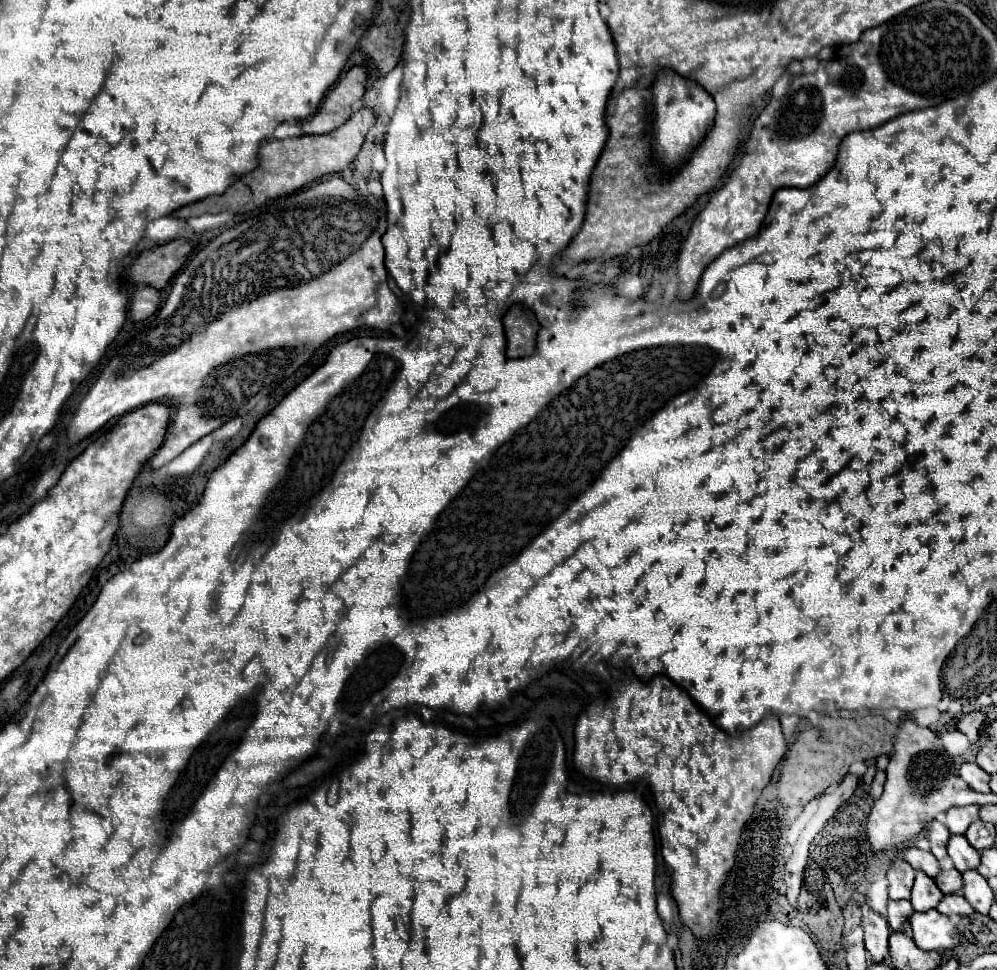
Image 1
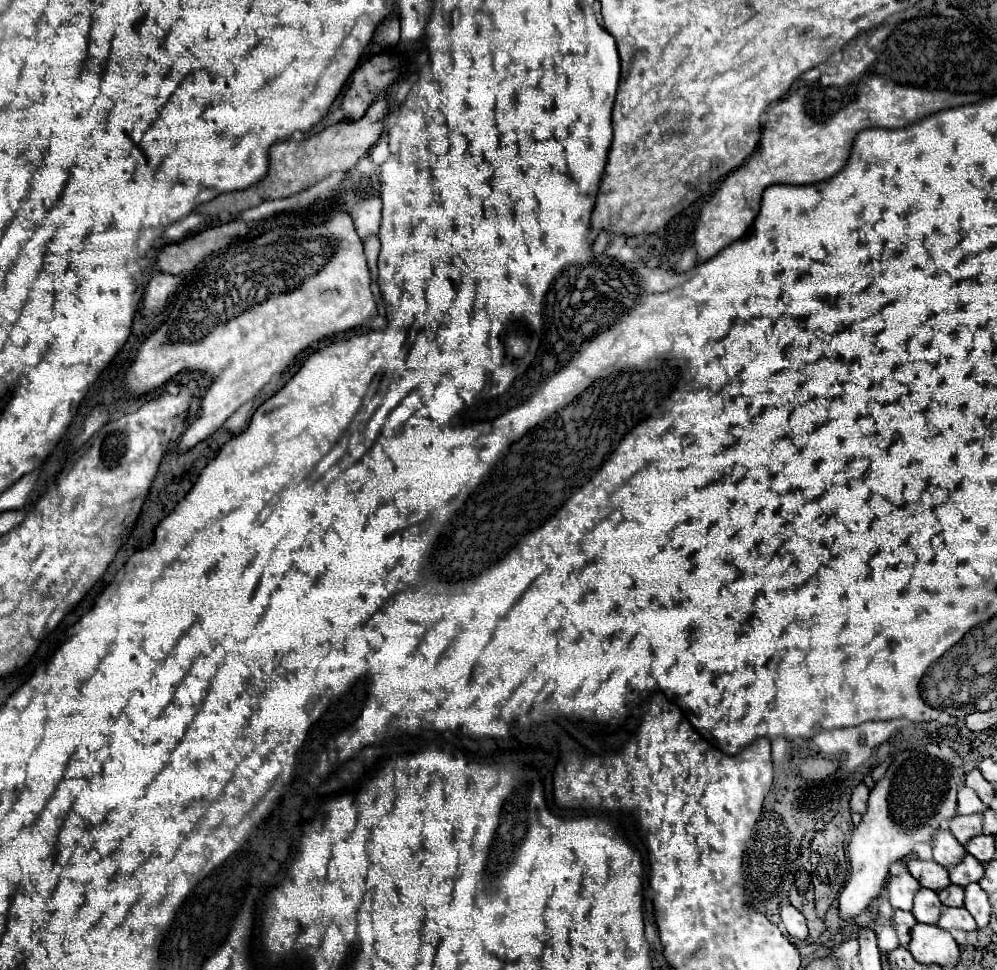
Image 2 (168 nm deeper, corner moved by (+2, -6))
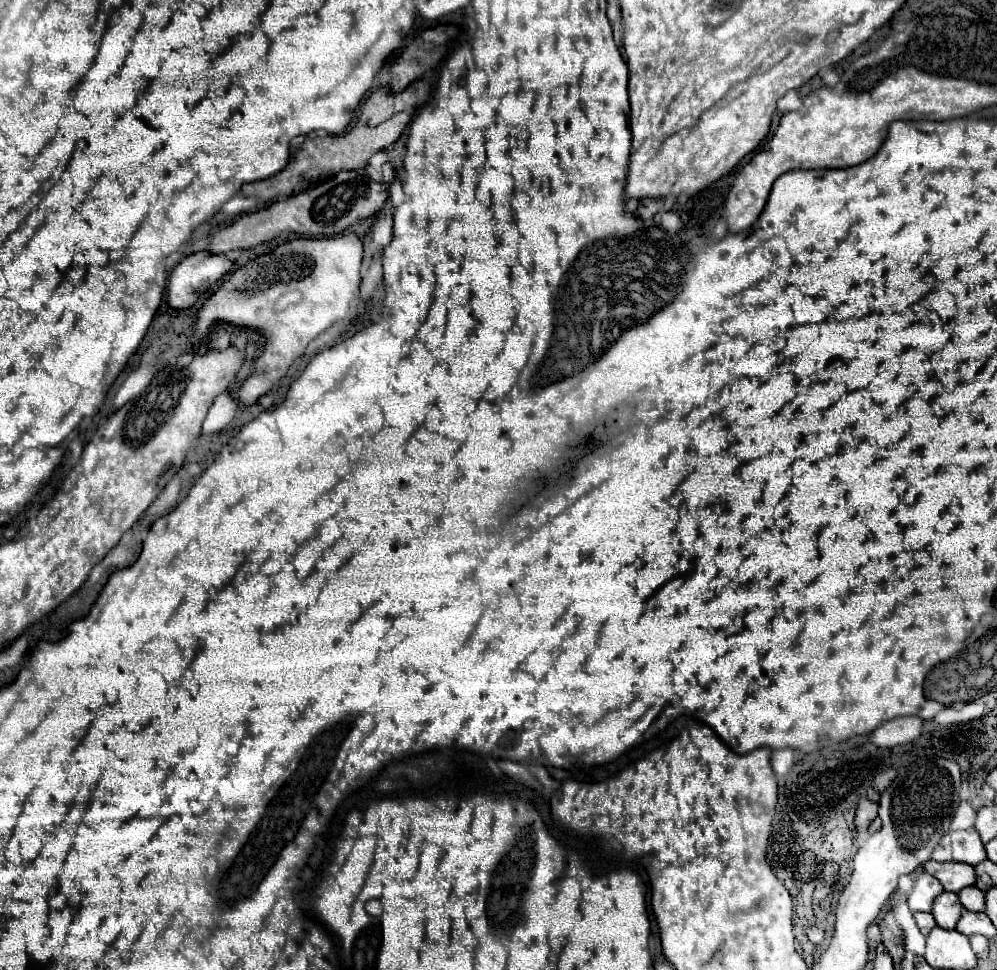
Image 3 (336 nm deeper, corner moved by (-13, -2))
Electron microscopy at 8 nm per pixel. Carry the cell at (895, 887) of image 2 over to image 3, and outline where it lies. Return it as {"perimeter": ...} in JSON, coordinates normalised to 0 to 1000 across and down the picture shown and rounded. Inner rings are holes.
{"perimeter":[[[925,898],[919,904],[917,916],[911,925],[911,933],[913,939],[935,939],[935,931],[937,927],[947,919],[947,914],[943,914],[943,910],[939,908],[939,904],[931,902],[929,898]]]}

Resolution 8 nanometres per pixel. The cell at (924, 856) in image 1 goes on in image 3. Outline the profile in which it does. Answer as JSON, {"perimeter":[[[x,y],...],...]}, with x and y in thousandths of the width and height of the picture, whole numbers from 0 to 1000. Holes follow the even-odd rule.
{"perimeter":[[[931,888],[927,890],[927,898],[937,902],[945,910],[945,914],[955,921],[961,921],[963,916],[977,912],[979,908],[977,894],[959,888]]]}

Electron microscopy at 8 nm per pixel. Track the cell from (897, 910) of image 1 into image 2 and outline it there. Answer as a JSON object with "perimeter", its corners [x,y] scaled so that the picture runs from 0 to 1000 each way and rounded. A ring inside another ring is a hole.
{"perimeter":[[[898,939],[898,945],[896,945],[896,954],[900,958],[900,964],[902,964],[902,970],[904,974],[910,974],[912,968],[914,968],[914,958],[918,954],[918,945],[914,939]]]}

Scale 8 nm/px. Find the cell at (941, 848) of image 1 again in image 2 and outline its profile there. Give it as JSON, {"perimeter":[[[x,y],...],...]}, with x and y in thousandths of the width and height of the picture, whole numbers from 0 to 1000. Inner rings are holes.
{"perimeter":[[[940,857],[936,865],[936,886],[948,896],[960,892],[970,881],[968,873],[956,863],[954,857]]]}

